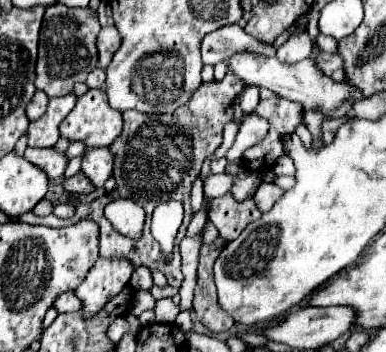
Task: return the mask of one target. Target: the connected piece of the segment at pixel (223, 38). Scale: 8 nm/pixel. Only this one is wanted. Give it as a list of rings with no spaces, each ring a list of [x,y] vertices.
[[[239,25],[221,27],[203,39],[201,55],[203,63],[207,65],[217,65],[221,59],[229,59],[235,53],[255,53],[255,55],[273,57],[275,47],[271,43],[263,43],[251,37]]]

